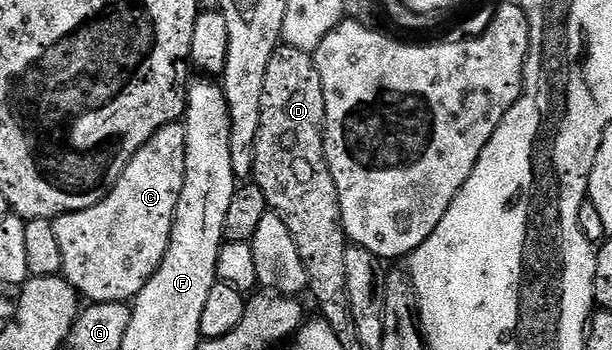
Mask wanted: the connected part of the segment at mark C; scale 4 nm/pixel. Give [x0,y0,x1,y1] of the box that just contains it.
[53,124,185,303]

